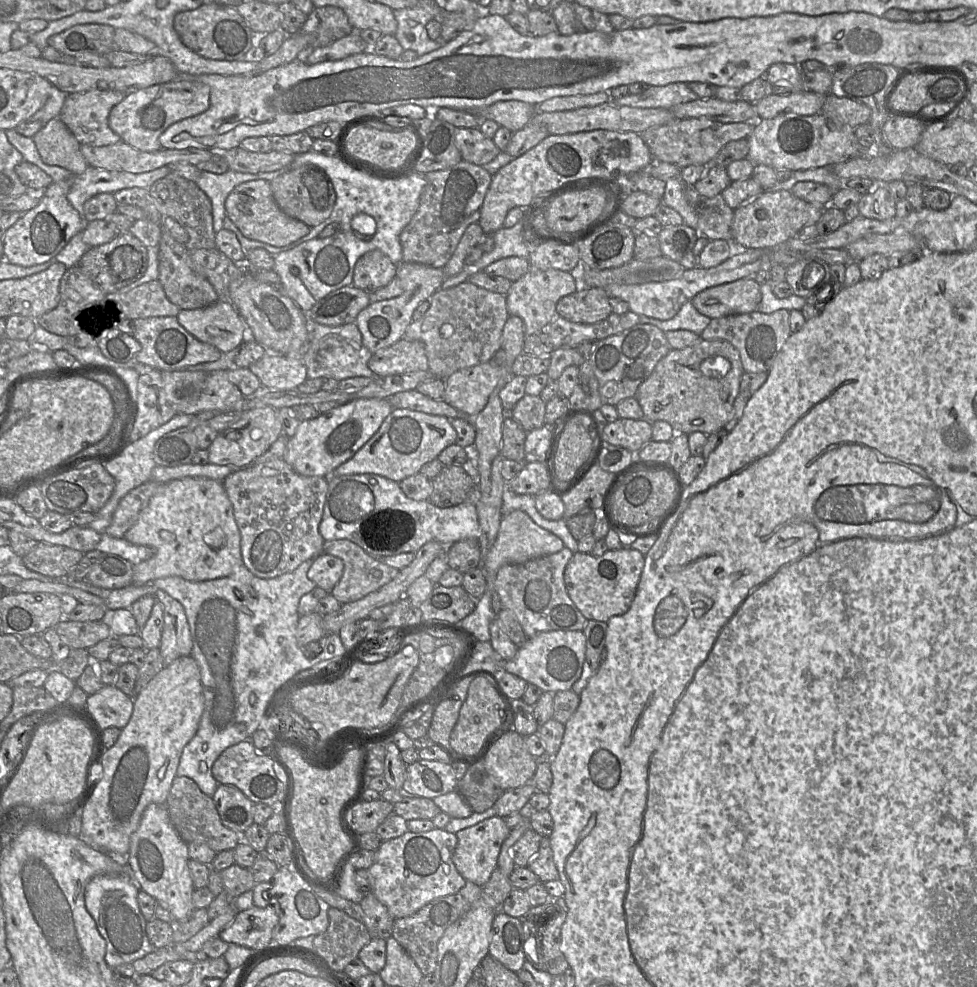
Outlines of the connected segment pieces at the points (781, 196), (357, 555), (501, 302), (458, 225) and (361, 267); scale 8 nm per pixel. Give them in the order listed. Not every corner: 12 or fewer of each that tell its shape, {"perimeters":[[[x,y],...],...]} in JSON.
{"perimeters":[[[764,190],[733,210],[731,241],[771,248],[815,225],[824,208]],[[347,539],[323,553],[344,563],[330,593],[341,604],[379,590],[399,573]],[[470,281],[436,291],[402,339],[445,380],[490,362],[506,295]],[[461,160],[425,174],[402,260],[443,268],[492,181]],[[381,250],[355,264],[352,285],[366,292],[396,276],[397,265]]]}

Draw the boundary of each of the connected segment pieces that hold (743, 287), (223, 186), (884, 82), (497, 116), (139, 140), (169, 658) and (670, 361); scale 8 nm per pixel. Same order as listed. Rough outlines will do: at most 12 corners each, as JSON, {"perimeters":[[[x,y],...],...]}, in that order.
{"perimeters":[[[753,278],[709,287],[691,299],[710,319],[754,312]],[[285,169],[257,174],[202,171],[196,184],[211,200],[215,233],[224,229],[225,201],[237,185],[270,182]],[[881,63],[830,70],[831,94],[887,119],[884,96],[908,71]],[[498,101],[477,112],[513,133],[535,113],[529,103]],[[172,80],[130,91],[109,127],[144,152],[205,112],[210,88]],[[160,589],[159,650],[165,667],[193,644],[181,603]],[[724,339],[671,349],[634,397],[676,433],[724,429],[743,373]]]}

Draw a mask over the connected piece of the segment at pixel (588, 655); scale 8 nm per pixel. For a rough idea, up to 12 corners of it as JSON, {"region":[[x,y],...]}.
{"region":[[588,620],[585,660],[571,690],[580,695],[604,661],[607,623]]}

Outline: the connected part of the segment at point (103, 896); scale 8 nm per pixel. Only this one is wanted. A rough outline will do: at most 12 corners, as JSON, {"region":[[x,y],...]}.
{"region":[[98,875],[85,907],[110,968],[155,949],[128,876]]}

